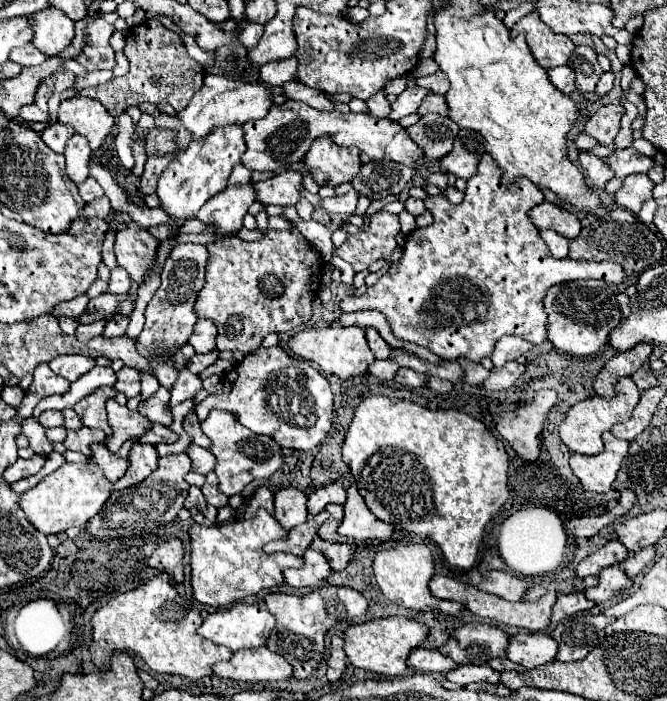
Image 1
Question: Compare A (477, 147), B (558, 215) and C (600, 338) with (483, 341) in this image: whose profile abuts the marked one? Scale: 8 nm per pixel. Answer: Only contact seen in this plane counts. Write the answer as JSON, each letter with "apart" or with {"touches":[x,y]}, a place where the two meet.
{"A":{"touches":[477,166]},"B":{"touches":[529,217]},"C":{"touches":[559,283]}}

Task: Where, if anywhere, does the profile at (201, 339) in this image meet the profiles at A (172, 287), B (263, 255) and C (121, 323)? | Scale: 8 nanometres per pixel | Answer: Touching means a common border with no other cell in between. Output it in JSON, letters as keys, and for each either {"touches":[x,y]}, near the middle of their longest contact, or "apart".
{"A":{"touches":[192,330]},"B":{"touches":[215,328]},"C":"apart"}

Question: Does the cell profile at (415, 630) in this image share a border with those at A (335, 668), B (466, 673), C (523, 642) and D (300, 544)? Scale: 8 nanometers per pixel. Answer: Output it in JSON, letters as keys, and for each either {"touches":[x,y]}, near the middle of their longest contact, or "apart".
{"A":{"touches":[344,650]},"B":"apart","C":"apart","D":"apart"}

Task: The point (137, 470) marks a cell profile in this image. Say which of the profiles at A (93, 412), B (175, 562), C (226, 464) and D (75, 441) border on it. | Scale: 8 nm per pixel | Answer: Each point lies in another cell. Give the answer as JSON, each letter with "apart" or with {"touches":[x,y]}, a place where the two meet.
{"A":"apart","B":"apart","C":"apart","D":"apart"}

